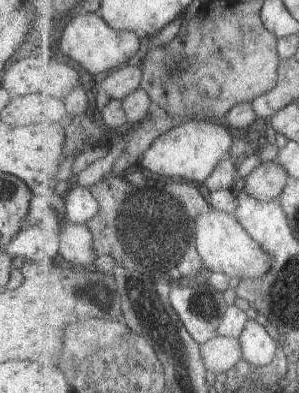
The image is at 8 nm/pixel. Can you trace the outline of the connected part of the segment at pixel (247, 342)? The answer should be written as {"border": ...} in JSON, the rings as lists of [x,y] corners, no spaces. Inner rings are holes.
{"border":[[[251,319],[240,339],[244,358],[260,367],[269,365],[280,352],[280,345],[275,342],[275,333],[269,334],[269,330],[263,326],[263,320]]]}

